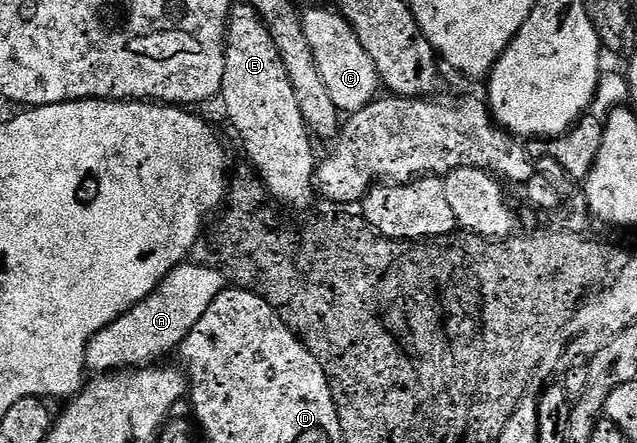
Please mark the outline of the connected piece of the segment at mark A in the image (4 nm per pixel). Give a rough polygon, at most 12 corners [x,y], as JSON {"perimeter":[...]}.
{"perimeter":[[181,263],[87,343],[96,374],[180,348],[228,288]]}

